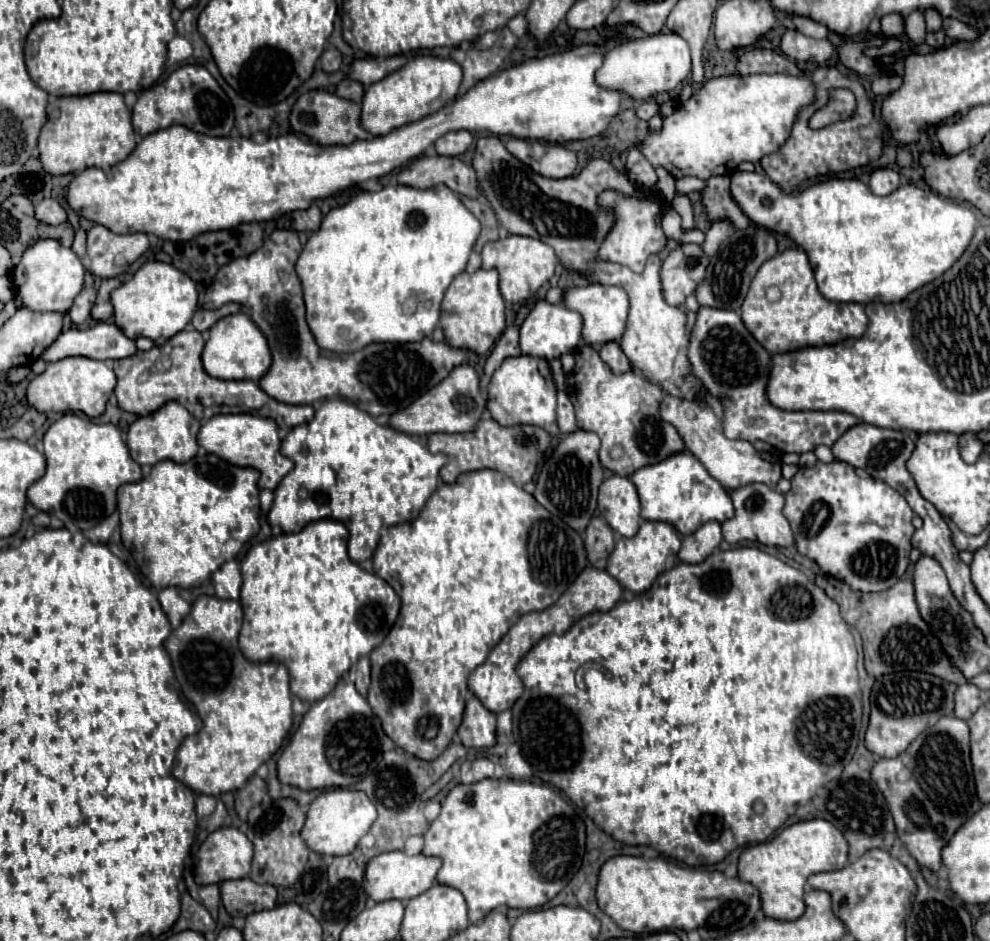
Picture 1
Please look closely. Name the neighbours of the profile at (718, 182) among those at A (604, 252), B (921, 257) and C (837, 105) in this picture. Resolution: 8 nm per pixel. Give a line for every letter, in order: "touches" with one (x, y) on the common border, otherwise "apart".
A: apart
B: touches (736, 201)
C: apart

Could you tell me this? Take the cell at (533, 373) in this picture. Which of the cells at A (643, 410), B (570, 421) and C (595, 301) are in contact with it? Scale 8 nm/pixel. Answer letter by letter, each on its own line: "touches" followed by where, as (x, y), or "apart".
A: apart
B: touches (556, 414)
C: apart

